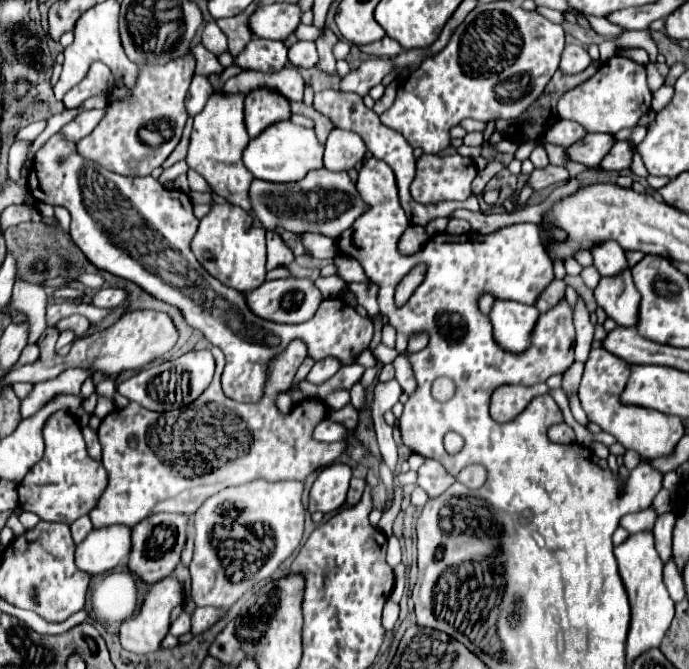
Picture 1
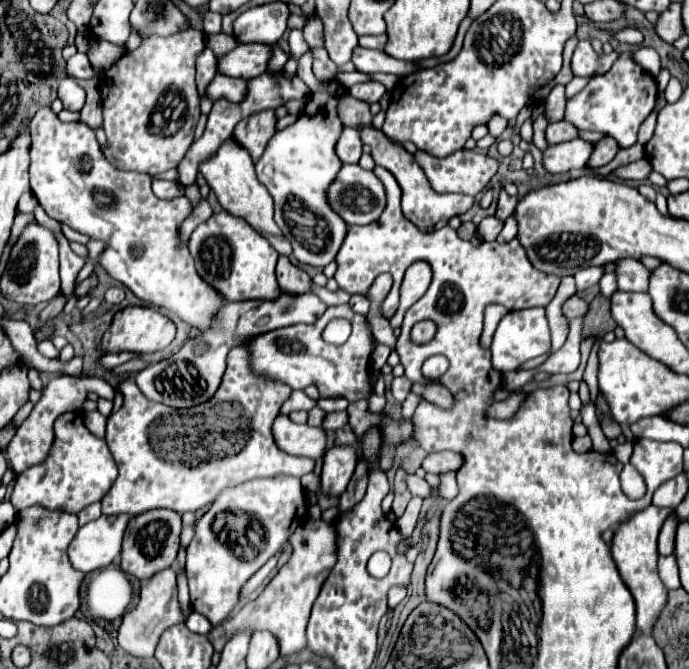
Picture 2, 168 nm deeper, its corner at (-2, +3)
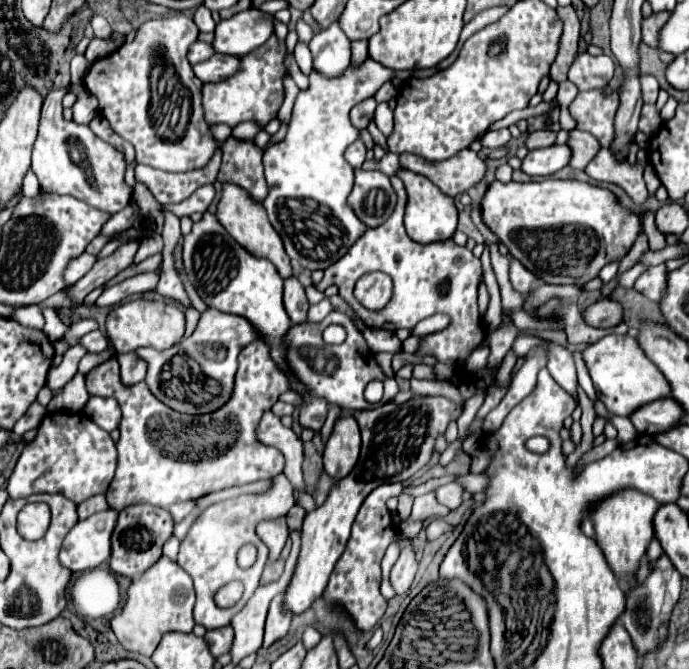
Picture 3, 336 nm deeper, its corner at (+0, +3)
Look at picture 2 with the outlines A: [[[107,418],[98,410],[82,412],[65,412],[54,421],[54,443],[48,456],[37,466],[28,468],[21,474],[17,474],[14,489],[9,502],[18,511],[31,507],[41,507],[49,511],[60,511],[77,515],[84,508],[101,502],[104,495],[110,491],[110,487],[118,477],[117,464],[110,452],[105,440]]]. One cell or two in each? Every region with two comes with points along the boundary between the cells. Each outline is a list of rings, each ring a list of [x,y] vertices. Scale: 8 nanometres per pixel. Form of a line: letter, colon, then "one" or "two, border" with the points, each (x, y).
A: two, border (82, 412), (83, 424), (94, 435), (104, 439)

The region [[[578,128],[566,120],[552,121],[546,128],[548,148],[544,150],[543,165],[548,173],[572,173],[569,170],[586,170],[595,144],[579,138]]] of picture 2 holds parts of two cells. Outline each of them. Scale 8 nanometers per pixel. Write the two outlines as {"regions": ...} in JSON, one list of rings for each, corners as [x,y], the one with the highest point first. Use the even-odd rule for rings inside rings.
{"regions":[[[[566,120],[552,121],[546,128],[546,140],[548,145],[560,144],[567,140],[579,138],[578,128],[575,128],[571,122]]],[[[582,138],[567,140],[560,144],[548,145],[544,150],[543,165],[548,173],[572,173],[569,170],[586,170],[588,159],[592,156],[595,144]]]]}

